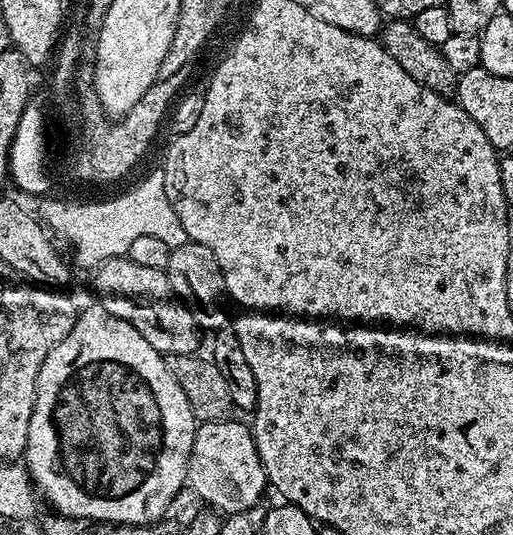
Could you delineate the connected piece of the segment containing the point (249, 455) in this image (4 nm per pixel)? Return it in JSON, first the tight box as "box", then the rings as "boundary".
{"box":[186,420,268,514],"boundary":[[[223,420],[201,423],[194,431],[192,452],[186,465],[186,481],[198,498],[207,502],[207,507],[227,514],[244,514],[253,511],[253,506],[268,490],[264,464],[260,452],[256,452],[253,429],[242,422]]]}

